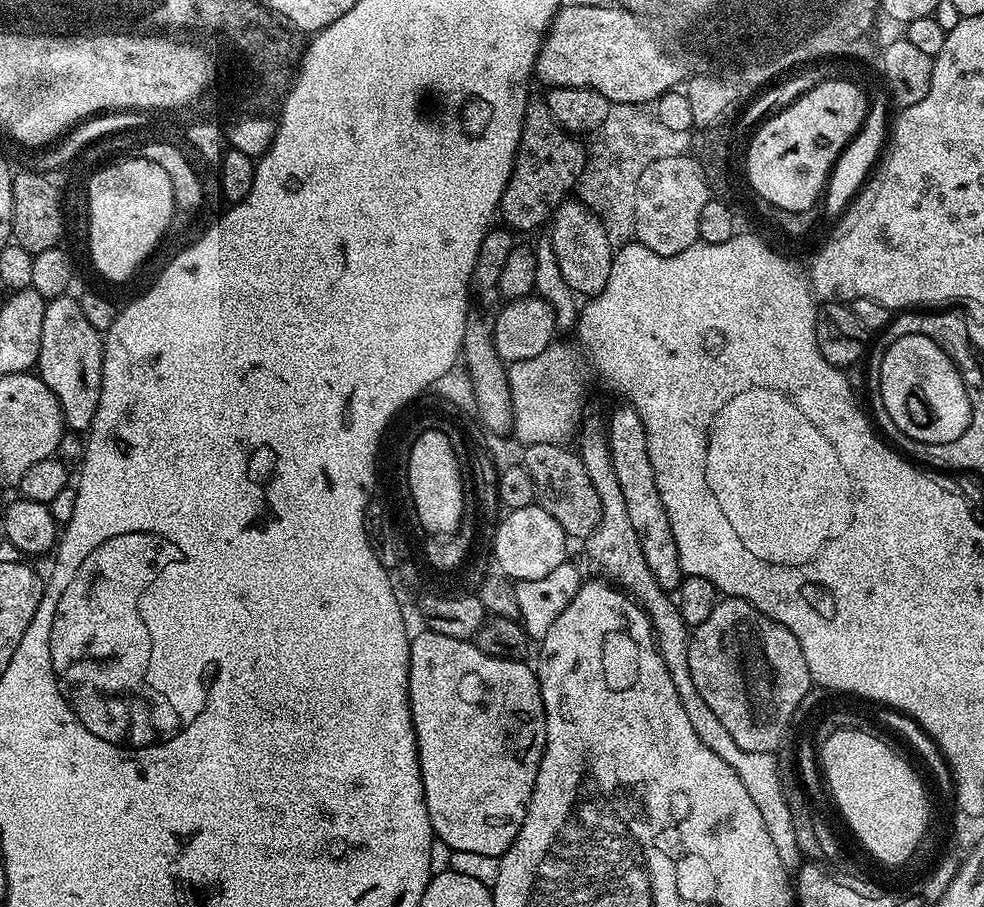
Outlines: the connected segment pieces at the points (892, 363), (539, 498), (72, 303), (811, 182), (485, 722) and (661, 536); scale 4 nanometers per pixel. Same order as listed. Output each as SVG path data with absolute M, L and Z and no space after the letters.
M906 334L886 350L881 364L882 404L888 404L887 413L896 416L896 424L904 432L912 432L920 440L952 440L968 424L968 400L964 400L964 388L960 388L952 365L952 359L931 336Z
M560 442L527 445L523 449L522 463L524 469L530 474L530 482L534 482L535 503L552 515L554 522L562 526L562 530L569 538L576 538L576 536L587 538L599 526L602 504L579 455L573 449L571 452L562 445L563 443Z
M72 294L49 299L45 303L42 318L38 375L46 382L46 386L50 386L54 398L58 398L64 423L73 433L87 433L92 426L100 401L103 357L103 335L94 330L94 326L90 326L86 314L82 314L79 299Z
M835 78L797 99L800 104L787 105L776 114L753 145L752 180L760 187L764 204L776 200L773 209L806 211L817 207L816 199L821 199L836 159L859 131L870 101L858 85Z
M421 630L411 637L408 645L408 705L412 711L412 725L416 731L416 753L420 759L420 777L426 798L426 810L432 823L432 835L452 849L453 853L469 852L472 856L493 856L499 858L518 838L522 822L528 813L528 803L538 778L538 770L546 742L546 722L544 721L544 700L540 696L540 682L537 673L524 660L508 660L505 656L491 656L482 651L472 640L446 638L446 634Z
M627 402L621 404L621 408L614 409L612 417L609 415L606 420L610 458L613 459L614 471L626 500L627 516L631 525L637 530L646 565L657 580L658 586L672 594L679 589L682 579L678 542L674 542L674 530L670 526L666 506L662 506L662 498L658 494L658 482L654 482L654 466L650 466L648 439L646 430L642 426L642 418L631 404Z

